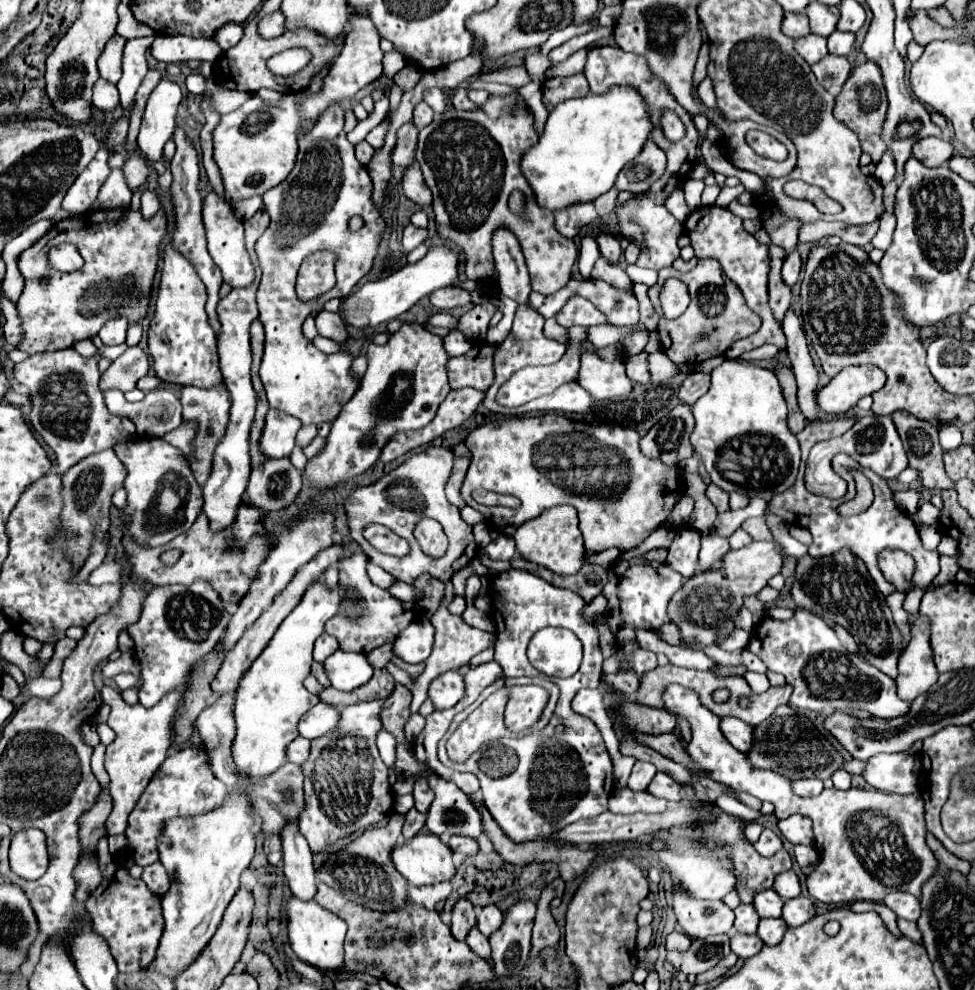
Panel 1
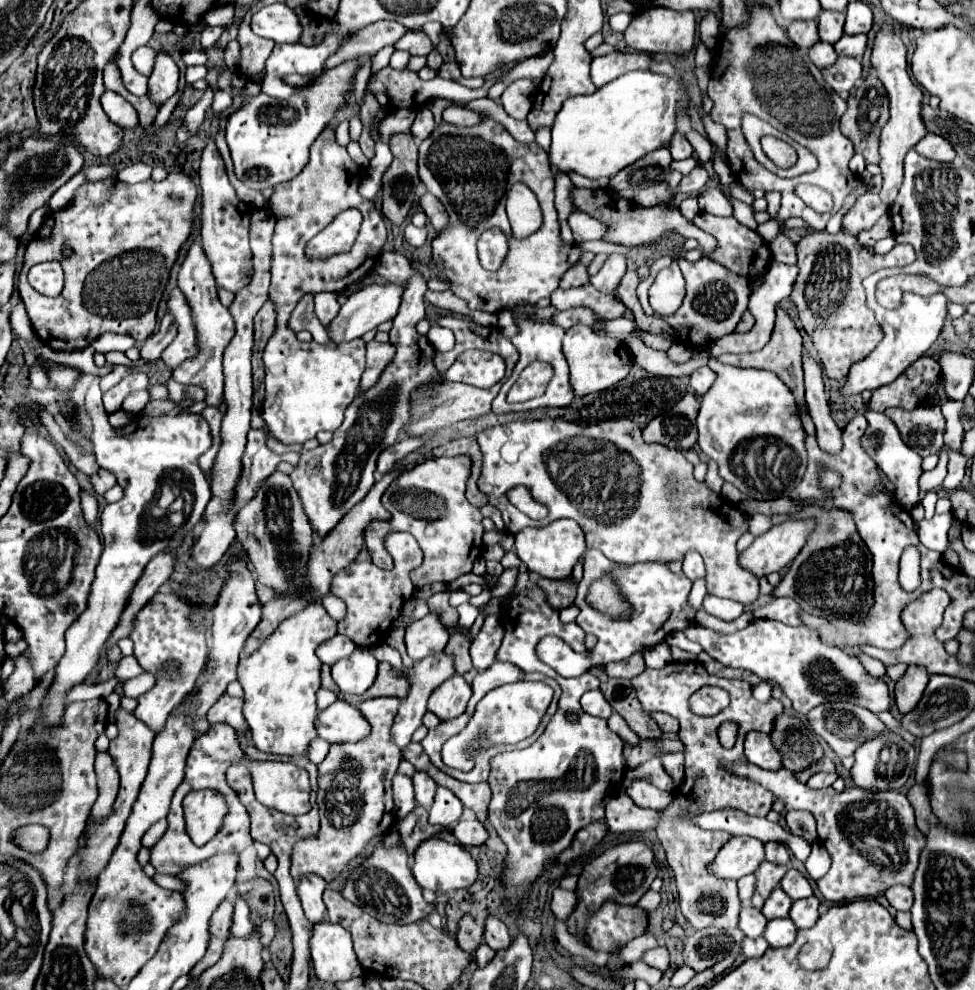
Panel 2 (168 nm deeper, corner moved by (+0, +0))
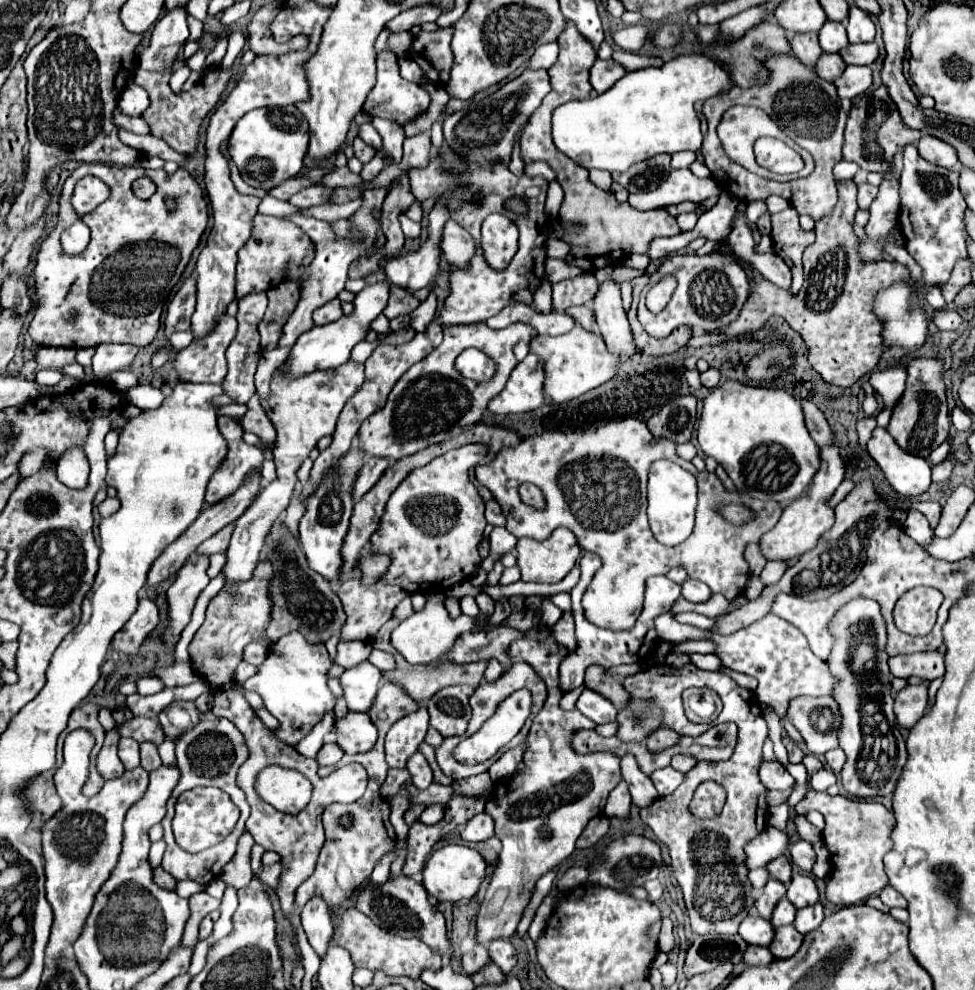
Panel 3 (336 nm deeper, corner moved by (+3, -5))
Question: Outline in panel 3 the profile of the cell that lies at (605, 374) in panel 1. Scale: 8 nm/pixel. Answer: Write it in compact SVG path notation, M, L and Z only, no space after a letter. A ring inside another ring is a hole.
M575 326L571 332L563 334L563 336L535 336L529 342L529 352L537 354L539 360L543 362L543 370L545 370L545 386L543 386L543 394L551 400L551 402L567 402L571 398L577 398L601 384L605 384L607 380L611 380L617 372L617 364L619 358L613 358L613 354L607 352L607 346L603 342L603 338L595 332L589 332L581 326Z

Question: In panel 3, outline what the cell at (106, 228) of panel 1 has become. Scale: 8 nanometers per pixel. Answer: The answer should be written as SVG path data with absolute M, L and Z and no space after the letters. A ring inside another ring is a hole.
M81 164L63 184L57 226L43 240L41 250L37 254L37 266L33 272L35 284L37 284L37 308L35 308L35 318L29 326L31 338L39 346L75 348L75 350L99 346L103 342L147 346L159 330L159 318L163 312L163 304L167 302L167 284L169 284L169 294L171 294L171 290L179 282L193 250L199 244L201 234L207 228L207 220L209 220L209 208L207 208L207 202L203 196L203 188L185 168L177 168L173 174L167 174L163 168L149 170L143 166ZM87 174L97 176L105 184L109 184L111 196L103 204L99 204L93 212L79 216L71 206L71 196L73 196L75 184ZM141 176L149 176L157 184L157 192L149 200L137 198L131 190L131 184ZM167 198L175 200L173 210L167 206L167 202L165 202ZM75 220L83 220L91 228L91 242L81 254L69 256L61 250L61 232L65 228L69 228Z

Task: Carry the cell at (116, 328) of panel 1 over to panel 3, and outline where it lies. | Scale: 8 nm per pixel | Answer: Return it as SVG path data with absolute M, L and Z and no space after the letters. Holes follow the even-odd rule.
M103 344L97 346L97 352L92 358L92 370L97 379L108 377L109 374L127 368L135 354L137 346L133 344Z

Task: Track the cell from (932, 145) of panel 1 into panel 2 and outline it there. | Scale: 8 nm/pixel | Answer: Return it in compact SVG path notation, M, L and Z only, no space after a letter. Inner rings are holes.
M928 133L922 141L918 141L914 151L918 151L926 159L934 159L934 161L940 161L940 163L948 163L956 157L952 145L944 137L934 135L934 133Z

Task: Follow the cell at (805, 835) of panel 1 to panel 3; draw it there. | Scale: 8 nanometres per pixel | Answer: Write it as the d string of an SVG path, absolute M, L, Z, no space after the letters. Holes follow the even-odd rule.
M797 816L797 818L795 818L795 826L797 826L799 836L801 836L803 840L811 842L811 844L815 844L815 842L821 838L821 832L819 832L805 816Z

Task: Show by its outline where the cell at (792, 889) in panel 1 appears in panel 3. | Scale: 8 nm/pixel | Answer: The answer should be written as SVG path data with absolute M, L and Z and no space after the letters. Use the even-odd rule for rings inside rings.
M793 874L791 884L787 886L787 898L795 908L805 908L819 902L819 892L811 876L807 874Z

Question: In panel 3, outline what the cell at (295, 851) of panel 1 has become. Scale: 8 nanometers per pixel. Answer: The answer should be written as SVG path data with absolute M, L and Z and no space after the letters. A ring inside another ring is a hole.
M313 898L313 902L309 902L305 910L301 910L301 924L311 948L317 952L319 958L325 958L327 948L333 940L333 924L331 924L329 906L325 906L321 898Z

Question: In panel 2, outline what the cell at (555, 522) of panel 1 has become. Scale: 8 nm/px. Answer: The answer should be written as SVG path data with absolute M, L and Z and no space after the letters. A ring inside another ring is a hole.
M556 519L546 527L526 527L516 533L516 553L528 565L530 571L548 579L566 579L572 573L574 563L586 551L584 533L572 519Z

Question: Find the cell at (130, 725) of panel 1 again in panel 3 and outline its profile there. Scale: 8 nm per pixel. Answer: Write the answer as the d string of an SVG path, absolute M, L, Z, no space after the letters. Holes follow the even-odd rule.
M77 728L67 734L63 746L63 764L54 775L57 794L63 806L51 820L41 826L41 856L45 860L47 902L55 914L45 956L53 962L67 956L73 942L79 938L91 912L95 894L101 890L117 866L123 842L125 814L145 794L149 782L149 776L139 766L135 770L125 771L120 778L106 781L97 796L83 796L81 790L89 778L89 756L93 744L95 738L85 728Z

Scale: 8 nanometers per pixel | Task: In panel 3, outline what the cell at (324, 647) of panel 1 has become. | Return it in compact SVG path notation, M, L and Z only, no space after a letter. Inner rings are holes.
M355 640L355 642L339 642L337 644L337 660L335 664L343 666L343 668L353 668L361 662L365 662L371 654L373 646L371 642L361 642L361 640Z

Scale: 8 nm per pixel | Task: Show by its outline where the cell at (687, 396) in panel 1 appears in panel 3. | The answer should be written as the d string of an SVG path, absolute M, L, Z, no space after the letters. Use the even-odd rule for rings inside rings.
M709 368L709 370L701 372L701 382L703 382L703 386L707 386L707 388L715 388L715 386L719 384L719 378L721 378L721 374L719 374L717 368Z

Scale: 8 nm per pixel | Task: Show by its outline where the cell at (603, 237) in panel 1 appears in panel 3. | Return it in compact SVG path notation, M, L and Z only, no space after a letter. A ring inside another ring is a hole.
M615 282L601 284L593 300L593 310L595 310L599 332L607 344L607 350L619 356L621 360L633 358L637 350L633 344L633 334L631 334L627 314L621 304L621 292Z

